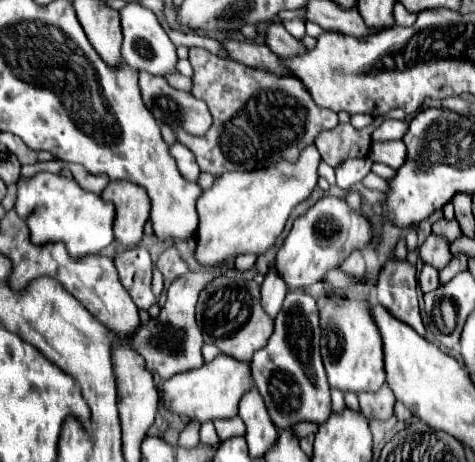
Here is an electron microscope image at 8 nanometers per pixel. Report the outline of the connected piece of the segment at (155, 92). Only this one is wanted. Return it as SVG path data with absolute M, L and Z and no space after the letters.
M139 72L139 88L141 88L143 104L147 106L147 110L155 116L155 120L159 124L167 124L173 130L183 128L193 136L207 134L207 130L211 126L211 112L203 100L197 100L195 96L191 96L187 92L171 88L163 76L151 76L149 72Z

